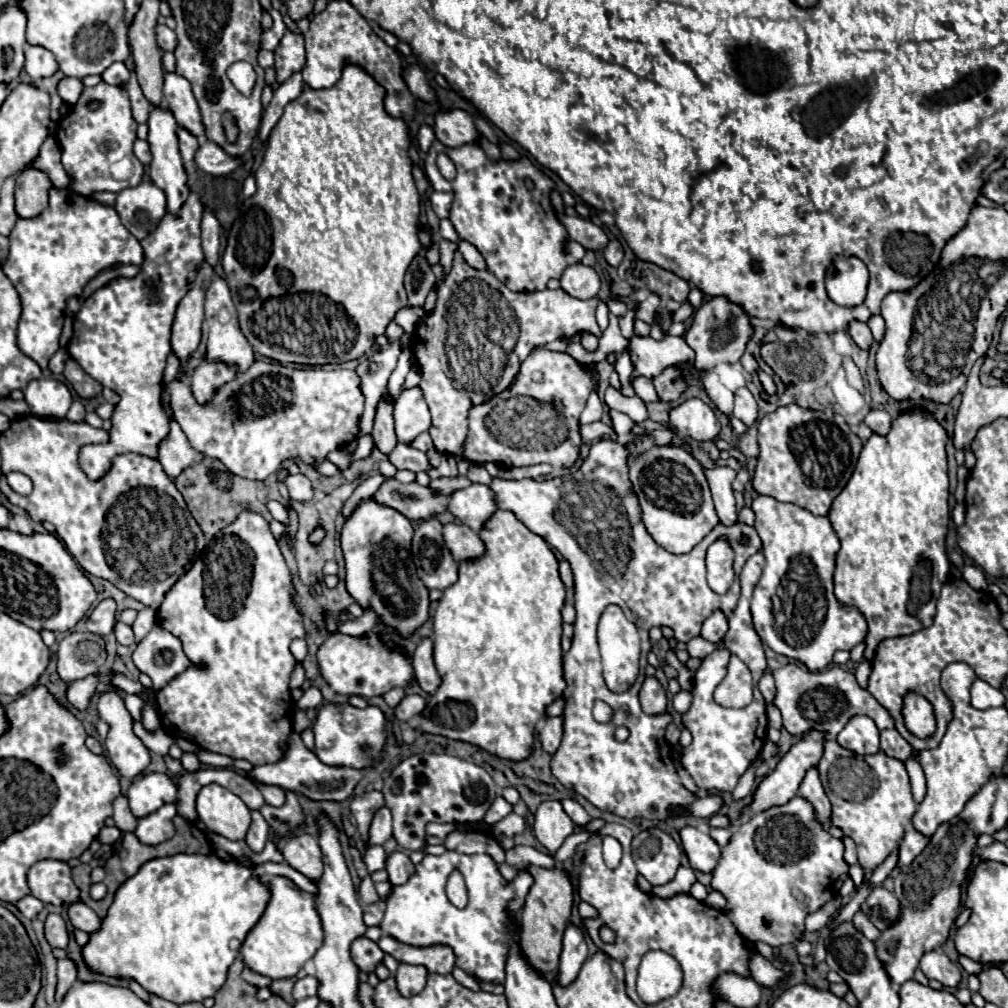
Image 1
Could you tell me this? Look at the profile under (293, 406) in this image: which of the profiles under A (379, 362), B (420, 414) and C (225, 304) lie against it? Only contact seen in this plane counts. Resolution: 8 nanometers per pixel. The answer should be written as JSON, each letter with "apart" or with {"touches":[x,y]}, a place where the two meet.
{"A":{"touches":[364,401]},"B":"apart","C":{"touches":[247,369]}}

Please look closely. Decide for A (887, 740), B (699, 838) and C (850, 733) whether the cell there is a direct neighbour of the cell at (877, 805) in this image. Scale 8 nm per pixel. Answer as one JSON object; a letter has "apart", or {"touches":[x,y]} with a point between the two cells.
{"A":{"touches":[890,756]},"B":"apart","C":{"touches":[854,751]}}

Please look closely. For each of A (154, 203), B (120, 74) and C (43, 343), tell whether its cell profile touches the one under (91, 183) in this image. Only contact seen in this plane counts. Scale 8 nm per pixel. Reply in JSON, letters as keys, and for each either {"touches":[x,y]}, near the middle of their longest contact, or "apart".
{"A":{"touches":[130,187]},"B":{"touches":[112,84]},"C":{"touches":[78,193]}}

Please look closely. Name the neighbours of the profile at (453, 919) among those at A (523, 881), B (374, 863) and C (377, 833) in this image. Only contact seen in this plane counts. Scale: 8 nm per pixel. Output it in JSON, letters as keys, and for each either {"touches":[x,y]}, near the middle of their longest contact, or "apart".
{"A":{"touches":[512,896]},"B":"apart","C":"apart"}

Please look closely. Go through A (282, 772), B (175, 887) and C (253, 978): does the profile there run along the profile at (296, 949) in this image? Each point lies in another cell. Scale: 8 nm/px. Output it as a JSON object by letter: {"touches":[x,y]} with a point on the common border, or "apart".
{"A":"apart","B":{"touches":[258,918]},"C":{"touches":[260,973]}}

